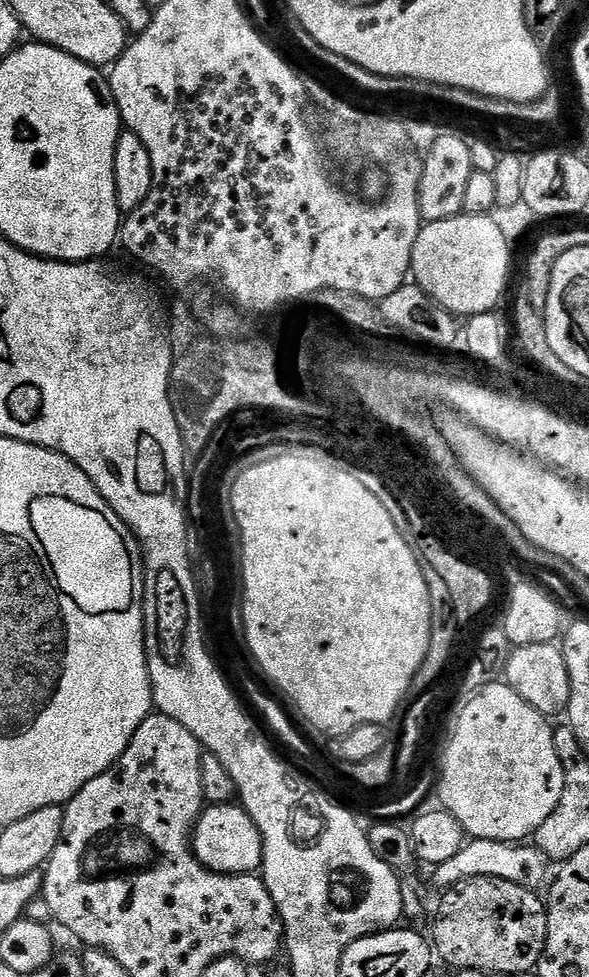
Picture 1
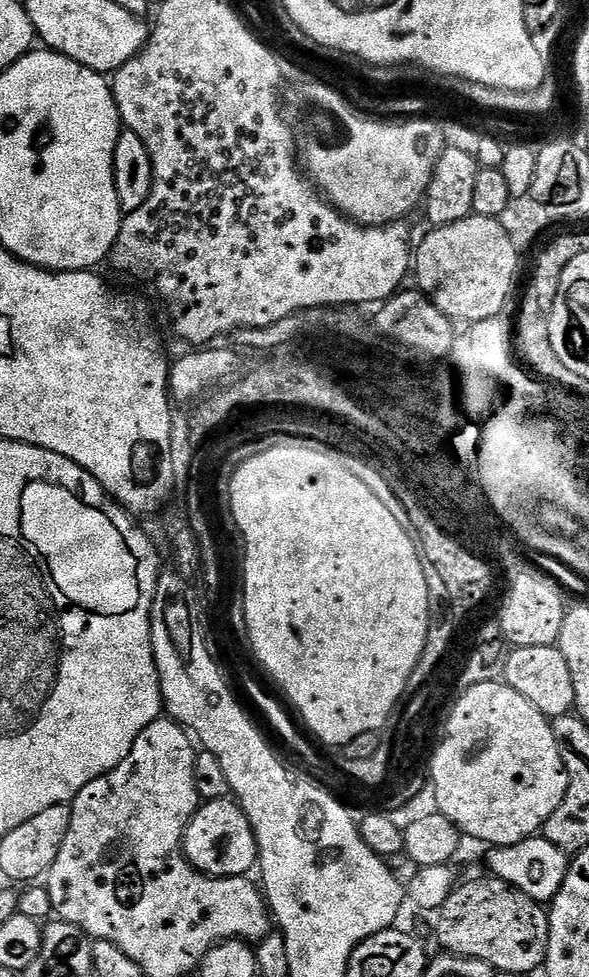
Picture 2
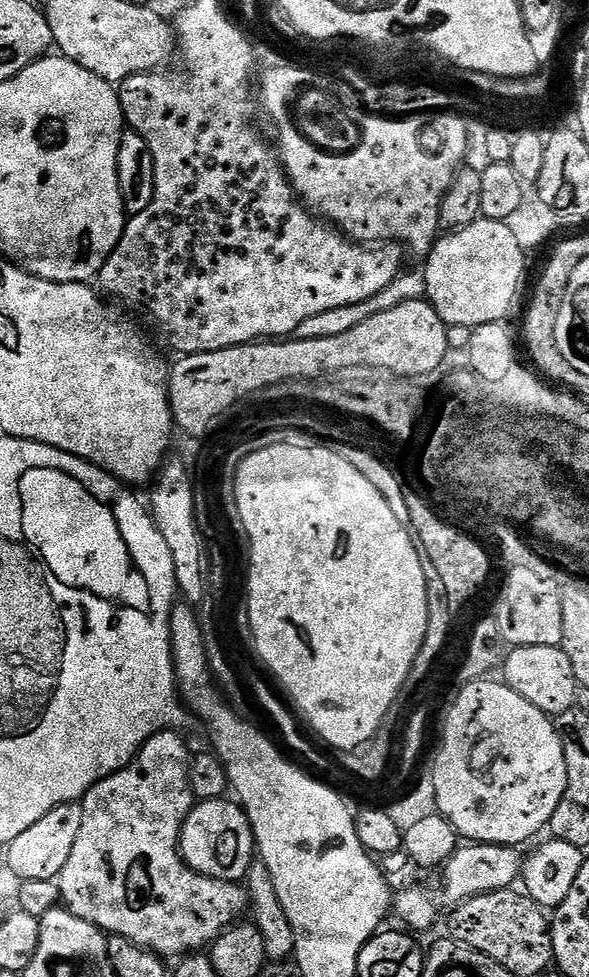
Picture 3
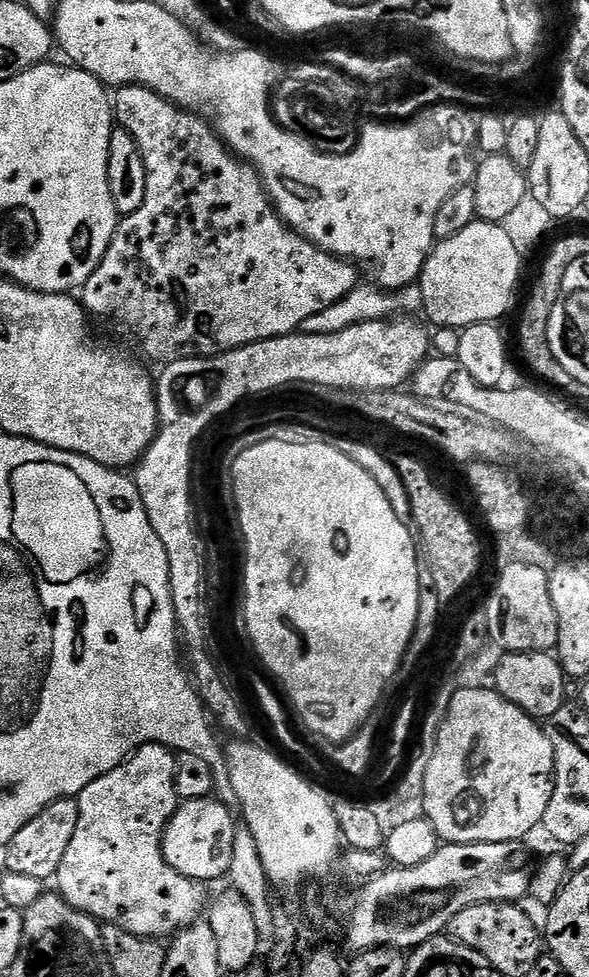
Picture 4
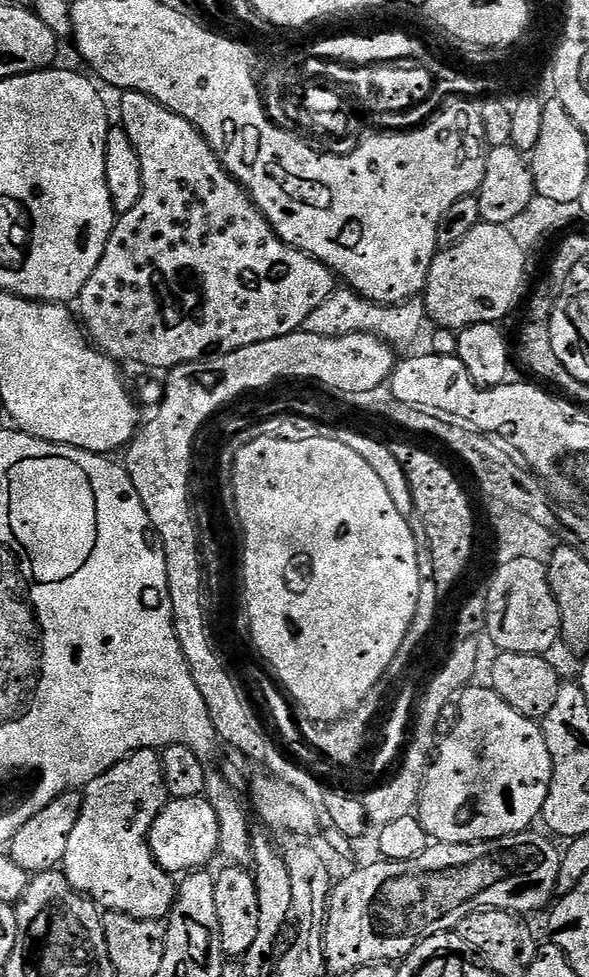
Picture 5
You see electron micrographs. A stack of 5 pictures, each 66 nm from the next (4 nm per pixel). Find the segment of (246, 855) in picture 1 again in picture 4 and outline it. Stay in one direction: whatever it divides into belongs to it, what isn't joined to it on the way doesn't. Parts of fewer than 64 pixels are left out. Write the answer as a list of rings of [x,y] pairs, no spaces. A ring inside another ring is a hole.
[[[215,798],[185,800],[172,815],[164,832],[164,857],[178,874],[197,882],[220,880],[229,875],[234,862],[234,842],[238,829],[233,809]]]

